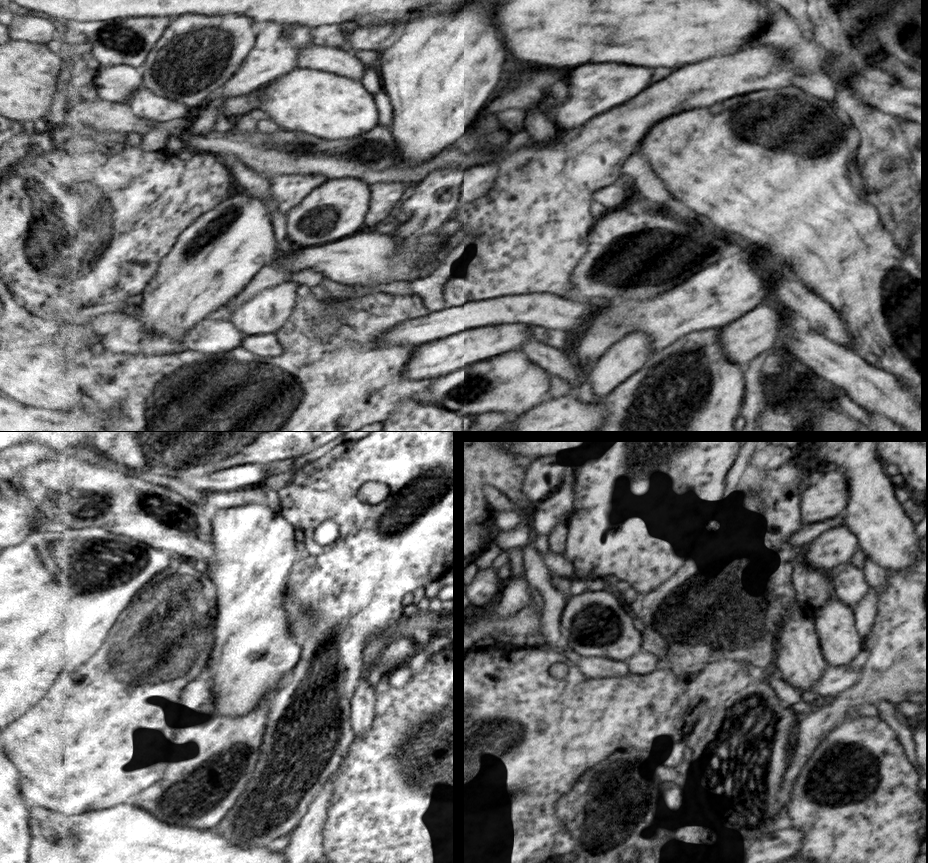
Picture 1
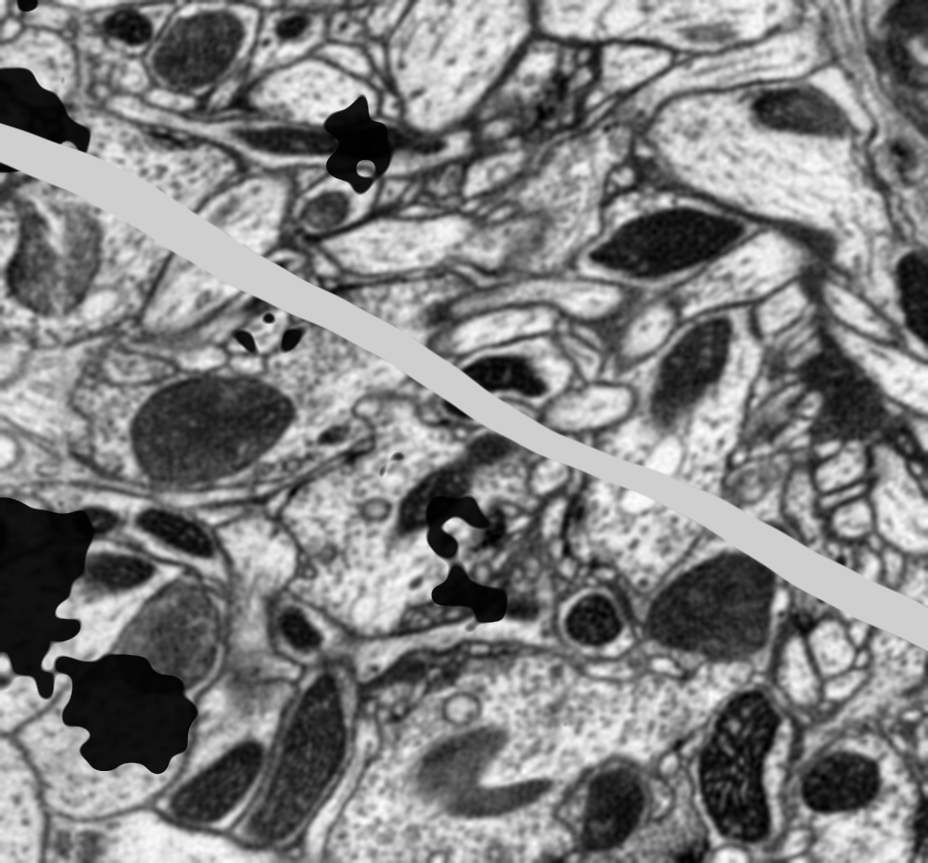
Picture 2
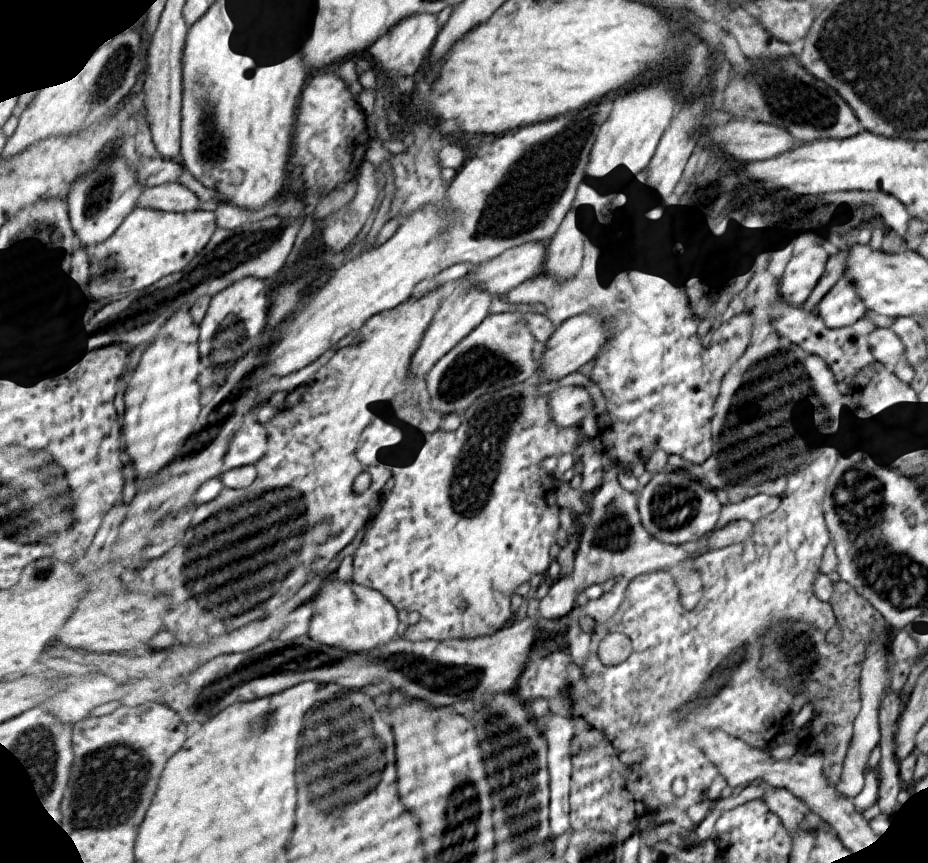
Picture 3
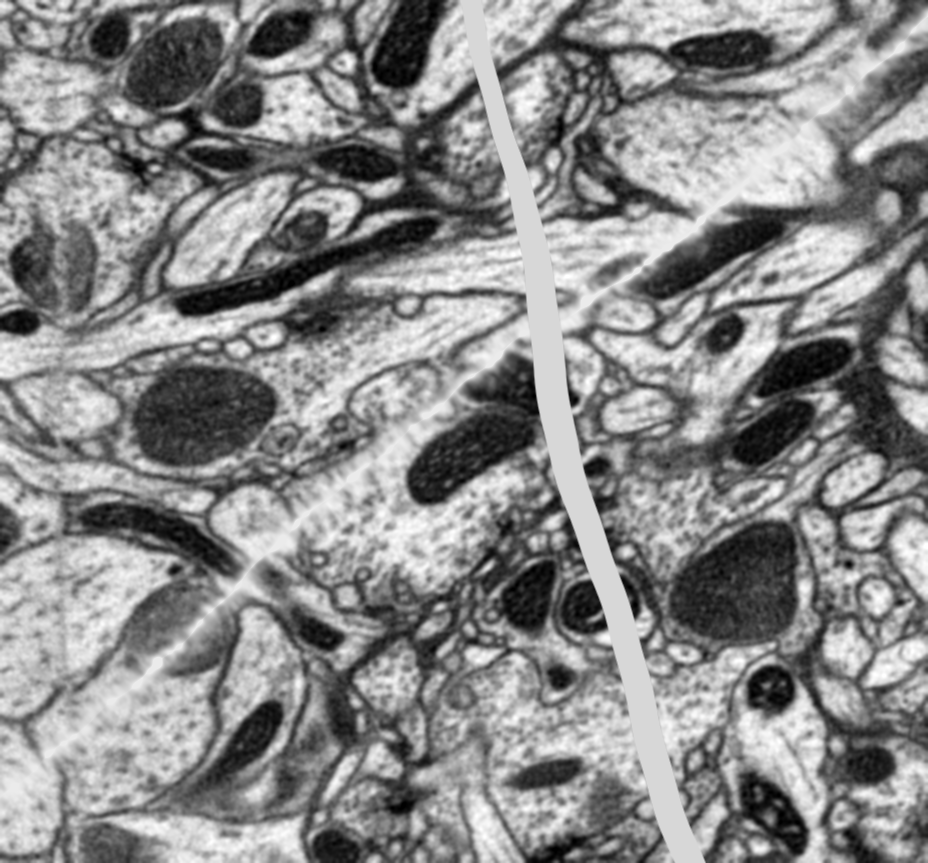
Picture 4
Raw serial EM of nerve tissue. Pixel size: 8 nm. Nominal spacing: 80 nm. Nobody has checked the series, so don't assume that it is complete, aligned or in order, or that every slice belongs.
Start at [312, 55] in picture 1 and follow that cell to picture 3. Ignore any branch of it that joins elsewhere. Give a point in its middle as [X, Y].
[174, 196]

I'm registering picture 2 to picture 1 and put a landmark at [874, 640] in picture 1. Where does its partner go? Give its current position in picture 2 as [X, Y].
[868, 646]

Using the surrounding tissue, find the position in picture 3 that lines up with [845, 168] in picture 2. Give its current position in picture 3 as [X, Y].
[635, 15]

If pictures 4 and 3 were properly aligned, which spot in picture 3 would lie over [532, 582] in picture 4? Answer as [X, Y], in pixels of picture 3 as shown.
[611, 516]

